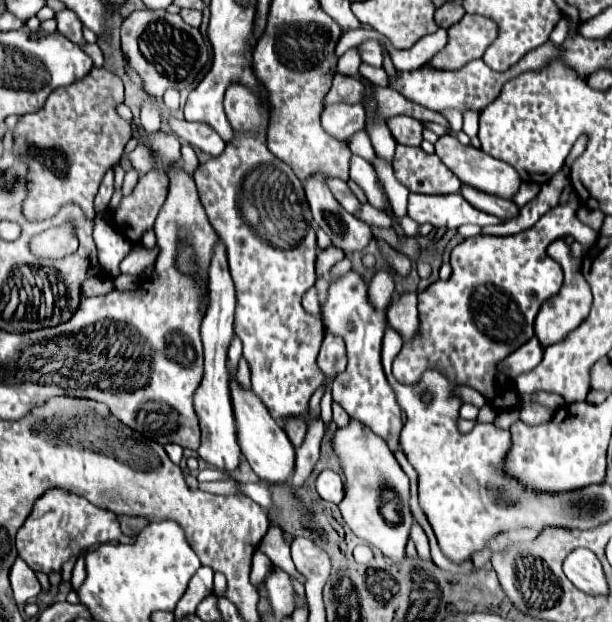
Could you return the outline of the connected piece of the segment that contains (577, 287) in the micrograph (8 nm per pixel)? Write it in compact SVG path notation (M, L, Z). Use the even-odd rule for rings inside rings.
M555 239L547 247L547 255L561 265L561 269L565 273L565 281L563 281L561 291L541 305L537 319L535 319L535 335L543 347L553 345L559 339L565 339L567 331L573 331L575 327L579 327L579 323L589 315L589 309L591 309L591 291L589 291L589 285L581 273L581 261L571 255L571 249L567 247L567 243L561 239Z

